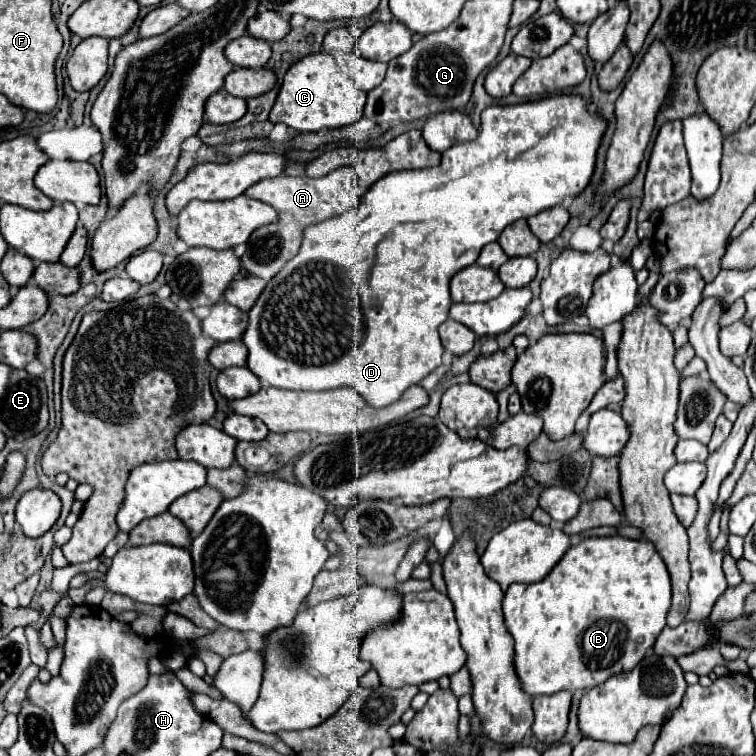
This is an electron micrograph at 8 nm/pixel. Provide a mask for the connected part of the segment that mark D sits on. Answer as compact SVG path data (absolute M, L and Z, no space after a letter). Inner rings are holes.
M558 94L534 102L514 104L514 106L490 106L482 112L478 138L474 142L454 144L452 148L448 148L442 154L438 166L420 168L420 170L398 170L386 174L384 178L380 178L370 186L370 190L362 196L358 208L344 212L342 216L328 218L324 222L308 226L304 230L304 240L296 258L288 260L288 264L284 264L284 268L266 284L264 292L260 294L260 300L256 300L256 304L248 312L248 328L242 336L242 342L248 348L248 362L246 362L248 370L256 374L262 382L268 382L270 386L284 390L332 390L338 386L352 386L374 408L384 408L400 400L400 396L410 386L418 384L424 376L428 376L434 368L442 364L444 348L438 338L438 326L448 320L448 310L452 306L448 292L450 278L458 270L474 264L482 246L494 242L508 224L520 218L530 218L552 206L558 206L566 198L576 198L590 184L596 168L596 152L600 148L602 136L606 134L610 122L598 112L590 112L588 104L590 102L580 94ZM294 342L300 342L300 346L304 344L304 348L294 348Z

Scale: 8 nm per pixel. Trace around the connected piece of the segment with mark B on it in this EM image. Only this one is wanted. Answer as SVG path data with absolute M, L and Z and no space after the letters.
M606 536L606 538L584 538L578 542L578 546L572 546L566 556L554 566L554 570L540 582L532 584L510 584L508 592L504 594L502 600L502 614L504 614L504 624L514 638L514 670L518 674L518 680L522 684L522 690L530 696L540 696L540 694L554 694L560 690L580 690L580 688L594 688L602 684L606 678L628 672L632 670L646 654L646 650L656 642L658 634L666 626L666 612L670 608L670 576L666 570L666 564L660 560L656 548L648 540L630 540L624 536Z

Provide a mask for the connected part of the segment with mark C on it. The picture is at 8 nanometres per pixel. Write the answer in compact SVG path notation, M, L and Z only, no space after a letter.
M318 52L318 54L308 54L290 66L290 70L284 76L280 94L270 110L270 122L272 124L284 122L286 126L298 132L342 128L362 118L364 104L366 104L366 94L360 88L356 88L354 80L347 76L340 60L331 54Z

